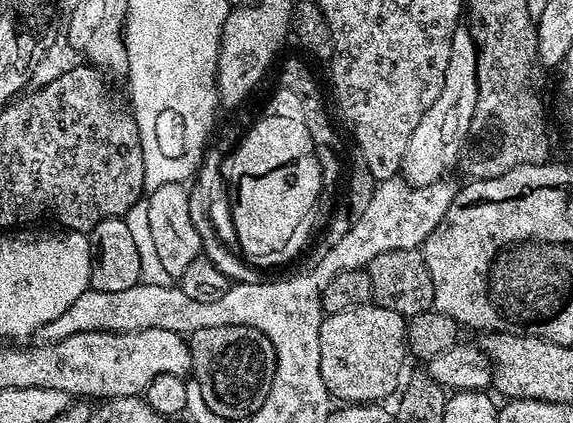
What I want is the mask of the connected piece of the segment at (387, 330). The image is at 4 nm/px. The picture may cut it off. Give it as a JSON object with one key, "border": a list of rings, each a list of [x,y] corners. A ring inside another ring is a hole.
{"border":[[[364,305],[349,311],[327,315],[321,325],[321,381],[325,381],[325,389],[332,400],[342,401],[347,405],[375,405],[387,401],[400,386],[398,375],[403,371],[403,362],[409,359],[407,341],[408,320],[401,313],[393,313],[393,309],[385,309],[378,305]]]}

